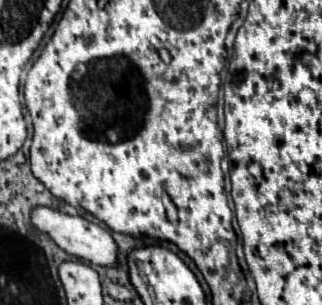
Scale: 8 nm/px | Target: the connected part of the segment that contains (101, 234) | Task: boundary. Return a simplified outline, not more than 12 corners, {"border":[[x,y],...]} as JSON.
{"border":[[38,207],[32,223],[60,249],[92,265],[116,267],[110,231]]}

